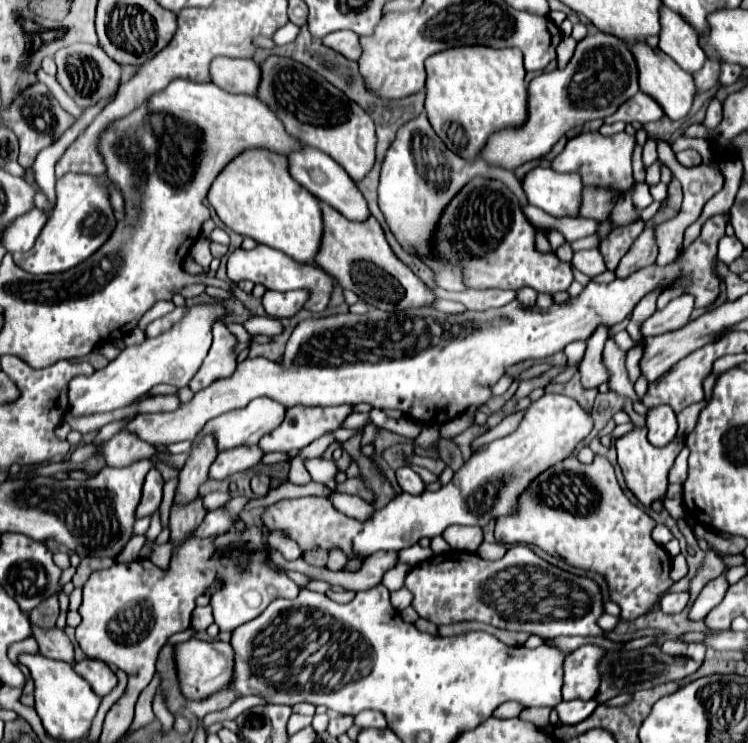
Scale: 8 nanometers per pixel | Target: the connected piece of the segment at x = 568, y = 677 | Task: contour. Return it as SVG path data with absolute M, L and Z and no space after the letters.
M584 644L570 652L563 663L562 698L590 700L600 688L600 660L604 648L596 644Z

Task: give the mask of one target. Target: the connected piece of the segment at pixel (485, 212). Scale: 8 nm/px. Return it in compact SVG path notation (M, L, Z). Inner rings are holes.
M476 176L470 180L444 208L438 226L432 234L430 240L430 256L420 256L424 264L428 264L434 272L452 266L460 268L462 280L466 288L502 288L502 290L514 290L518 292L524 286L534 288L536 292L546 292L546 294L556 294L562 290L568 290L572 284L572 264L562 262L554 252L538 252L534 246L534 226L528 222L524 216L518 198L514 192L500 180L490 180Z

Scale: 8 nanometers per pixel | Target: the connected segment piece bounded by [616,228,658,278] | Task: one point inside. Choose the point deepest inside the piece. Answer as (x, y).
(643, 252)

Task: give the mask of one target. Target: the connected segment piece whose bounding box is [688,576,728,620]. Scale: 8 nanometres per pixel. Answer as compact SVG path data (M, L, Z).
M724 576L710 580L710 582L702 588L702 592L698 594L696 602L692 604L692 608L690 608L690 612L688 612L688 618L690 618L690 620L704 620L704 616L710 612L710 608L716 606L716 604L724 598L726 588L728 588L728 582L724 580Z

